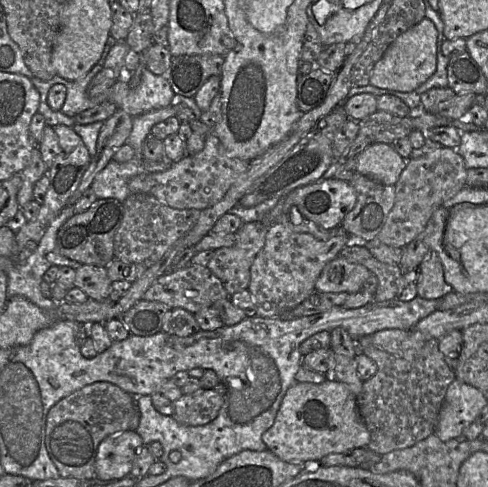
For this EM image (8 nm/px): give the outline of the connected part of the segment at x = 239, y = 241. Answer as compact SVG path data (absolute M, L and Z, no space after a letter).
M261 222L243 223L235 233L235 244L214 251L207 267L218 277L229 298L248 289L250 269L257 254L264 247L268 228Z

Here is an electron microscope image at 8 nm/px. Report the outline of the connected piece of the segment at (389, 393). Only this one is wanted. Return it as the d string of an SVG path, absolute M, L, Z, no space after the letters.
M428 339L413 359L400 358L374 346L359 347L359 352L377 364L376 374L363 383L362 390L356 397L360 414L370 432L371 440L367 447L382 456L411 447L434 434L448 386L456 378L455 371L447 365L439 351L438 339Z

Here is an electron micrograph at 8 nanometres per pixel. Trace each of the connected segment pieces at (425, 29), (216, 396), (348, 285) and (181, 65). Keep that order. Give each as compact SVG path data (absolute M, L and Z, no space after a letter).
M422 19L407 31L400 34L376 62L369 78L370 84L377 88L411 92L427 81L437 67L438 32L434 23Z
M214 389L183 394L175 402L172 417L187 426L206 425L217 417L223 403L224 397Z
M338 256L324 267L315 283L315 289L328 293L356 293L363 289L371 274L366 267Z
M218 54L175 56L162 75L176 95L194 97L211 76L221 76L224 58Z

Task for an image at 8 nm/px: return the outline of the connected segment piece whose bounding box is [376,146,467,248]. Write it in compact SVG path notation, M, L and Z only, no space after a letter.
M440 147L416 159L405 159L407 164L395 184L395 203L388 218L376 237L376 241L392 247L403 248L426 228L433 212L445 201L453 198L466 187L467 168L456 149Z

